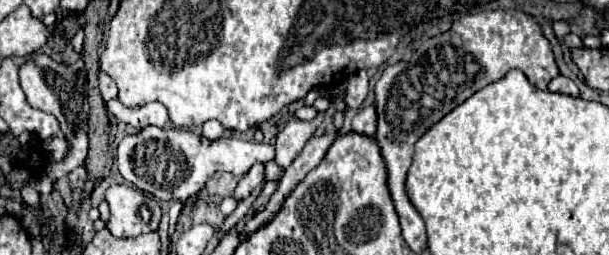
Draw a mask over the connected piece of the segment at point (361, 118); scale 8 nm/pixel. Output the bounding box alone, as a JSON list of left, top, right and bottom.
[354,105,376,135]

